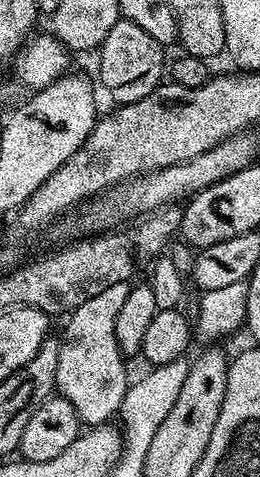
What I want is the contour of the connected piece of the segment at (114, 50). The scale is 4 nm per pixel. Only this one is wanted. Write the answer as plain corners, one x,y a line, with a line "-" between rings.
120,18
107,33
107,37
99,48
101,55
101,83
109,90
109,95
114,100
114,104
134,103
143,97
147,97
160,87
163,76
167,71
167,59
165,63
166,48
151,37
151,33
139,29
139,25
131,25
131,21

